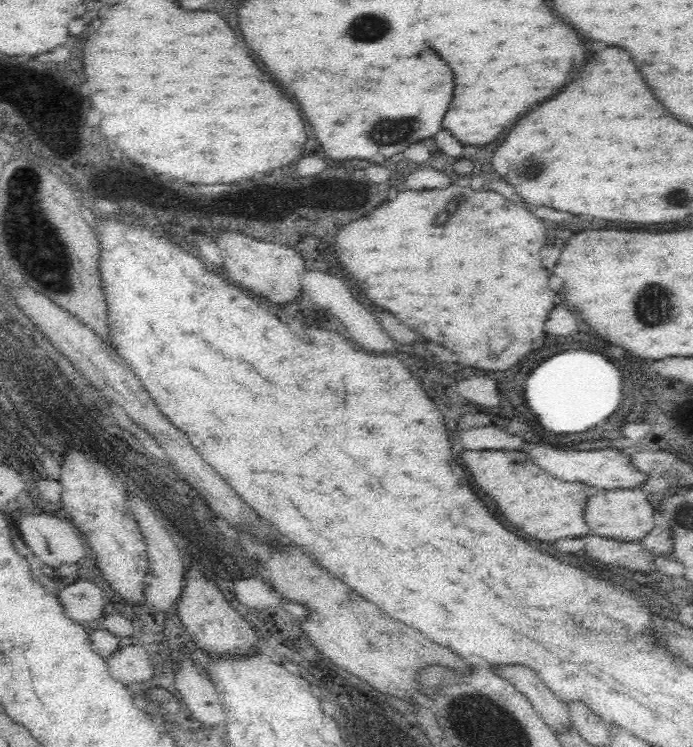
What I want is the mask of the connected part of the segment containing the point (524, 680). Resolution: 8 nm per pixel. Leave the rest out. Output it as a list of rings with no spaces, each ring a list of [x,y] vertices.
[[[492,666],[492,672],[507,680],[518,692],[521,692],[552,730],[565,731],[567,726],[572,723],[564,702],[530,668]]]

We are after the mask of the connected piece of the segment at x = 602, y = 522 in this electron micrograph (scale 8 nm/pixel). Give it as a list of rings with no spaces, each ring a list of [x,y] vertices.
[[[640,487],[597,490],[586,499],[584,505],[584,520],[588,524],[588,532],[614,540],[639,542],[640,538],[644,538],[654,528],[655,517],[654,500],[648,498]]]

